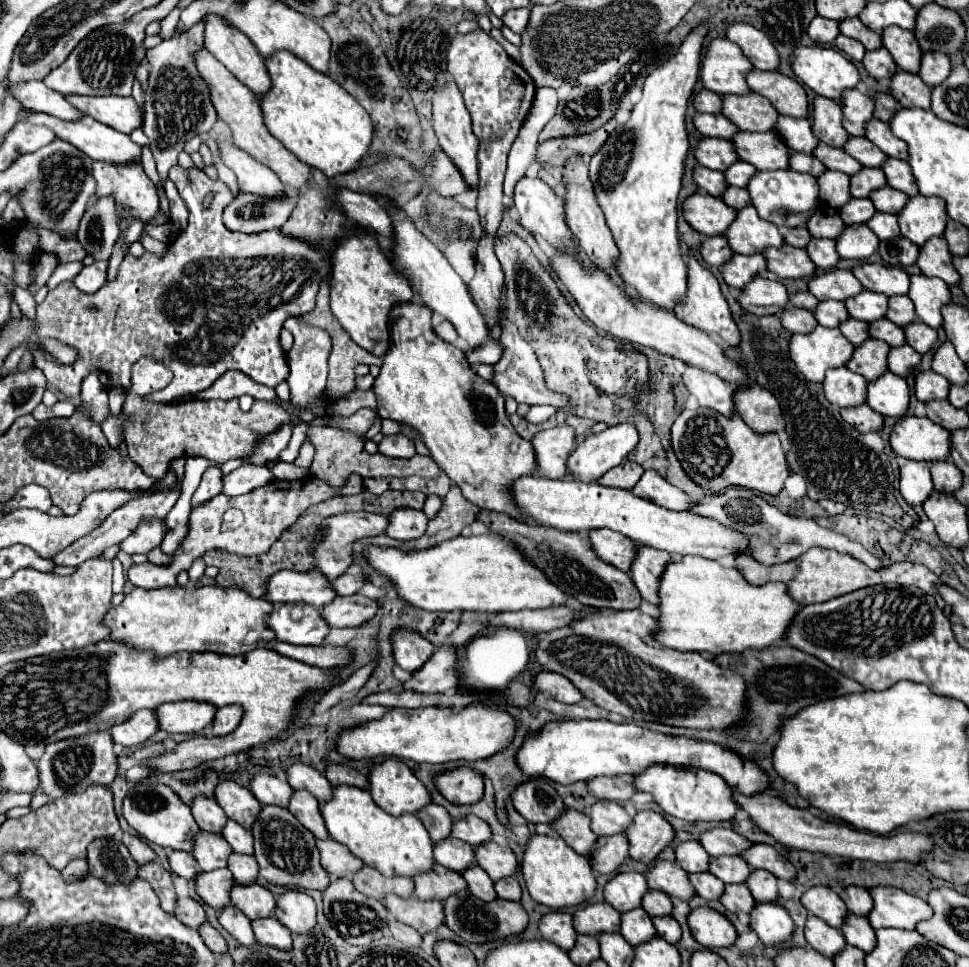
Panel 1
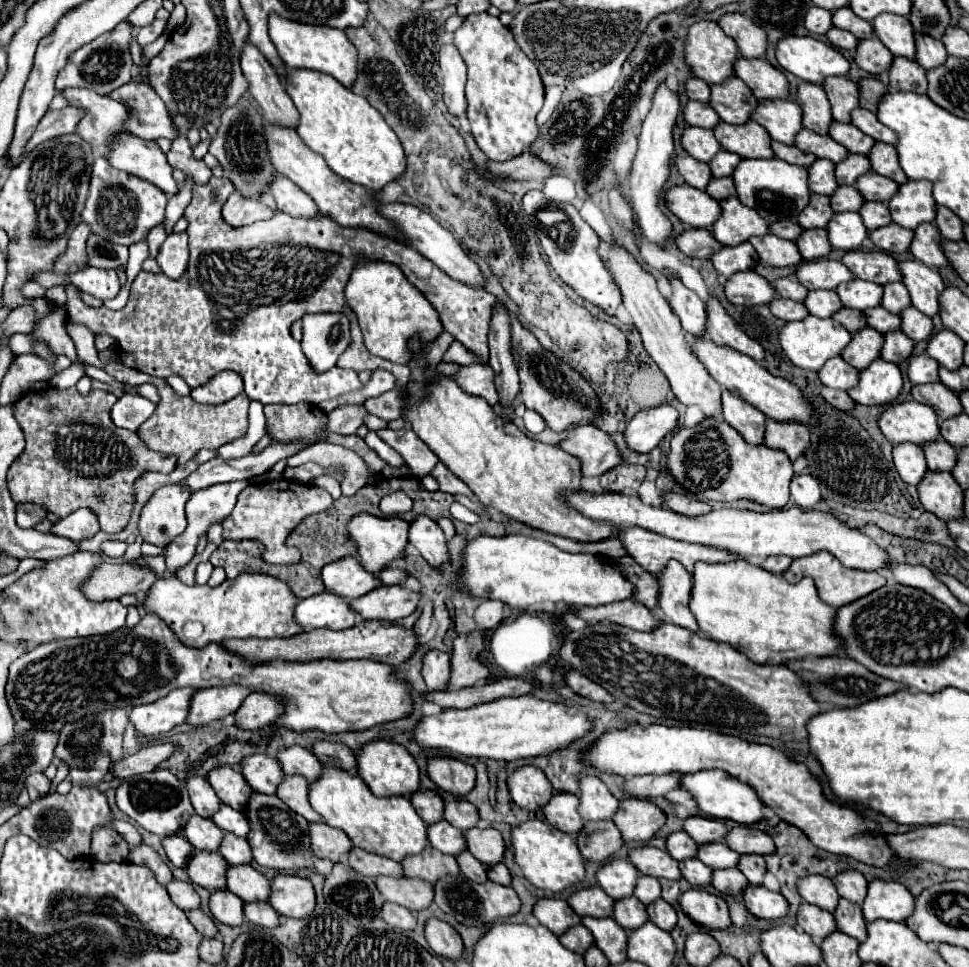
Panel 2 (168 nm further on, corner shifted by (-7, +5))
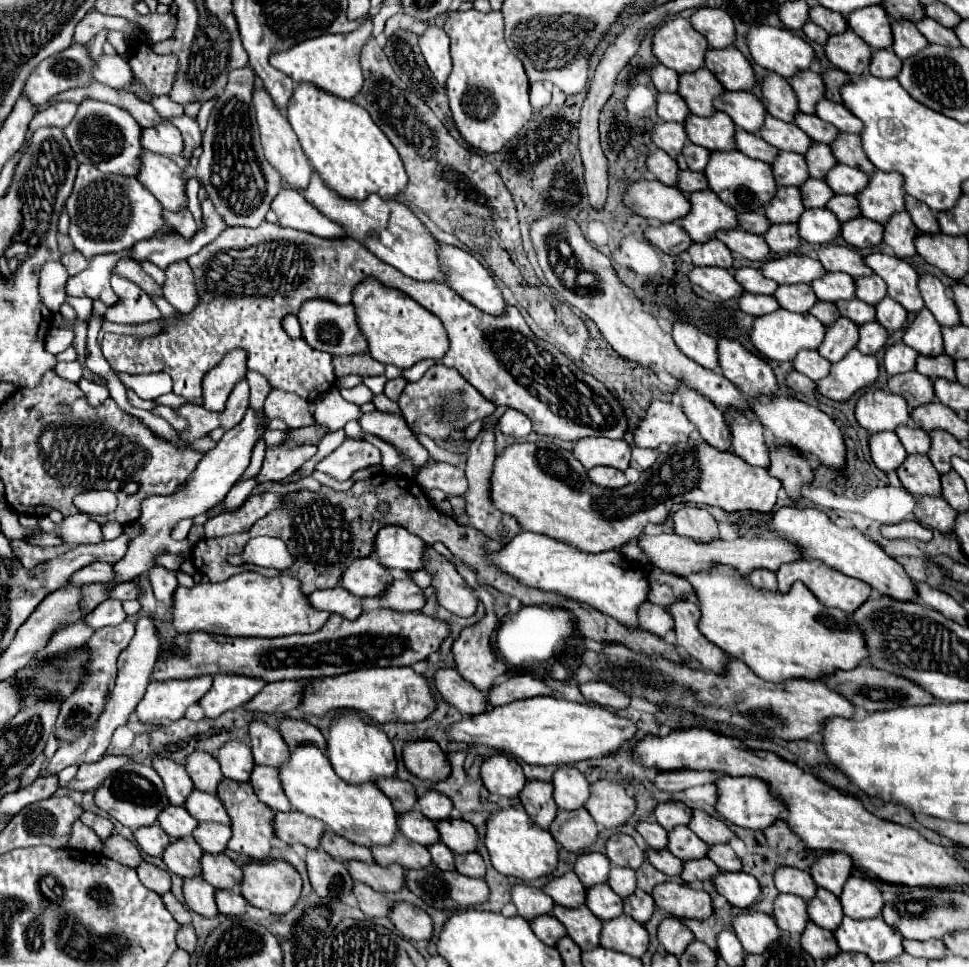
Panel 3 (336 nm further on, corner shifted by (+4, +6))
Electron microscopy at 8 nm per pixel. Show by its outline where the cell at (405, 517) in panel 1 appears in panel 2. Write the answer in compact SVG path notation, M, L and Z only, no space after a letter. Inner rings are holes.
M420 515L414 523L410 523L410 543L434 569L442 569L442 565L450 561L448 543L442 529L426 515Z

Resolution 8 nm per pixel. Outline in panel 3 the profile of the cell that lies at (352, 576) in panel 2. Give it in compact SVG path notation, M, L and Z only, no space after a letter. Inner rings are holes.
M367 556L353 560L351 566L345 568L339 586L355 596L379 596L391 582L391 572L379 566L379 562L373 556Z

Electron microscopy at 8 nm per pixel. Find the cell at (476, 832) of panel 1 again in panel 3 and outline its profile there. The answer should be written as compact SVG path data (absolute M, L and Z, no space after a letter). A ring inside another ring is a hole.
M435 790L427 792L425 796L419 798L419 804L417 808L433 822L439 822L439 820L447 820L451 818L451 810L453 810L453 802L445 796L445 794L439 794Z

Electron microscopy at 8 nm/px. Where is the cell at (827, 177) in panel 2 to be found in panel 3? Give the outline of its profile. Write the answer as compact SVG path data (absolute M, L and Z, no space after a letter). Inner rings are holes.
M781 152L773 162L775 180L781 186L803 186L809 180L809 170L803 154Z

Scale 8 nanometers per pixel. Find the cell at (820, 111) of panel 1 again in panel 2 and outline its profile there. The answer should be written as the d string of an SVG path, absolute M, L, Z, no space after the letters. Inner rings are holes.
M802 81L796 89L796 97L802 103L802 125L814 133L826 135L832 115L830 115L830 101L822 89L822 85Z

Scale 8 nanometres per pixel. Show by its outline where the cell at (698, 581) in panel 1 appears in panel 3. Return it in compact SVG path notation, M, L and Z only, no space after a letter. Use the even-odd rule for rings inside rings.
M719 564L717 568L693 572L691 576L687 576L687 580L691 580L691 586L697 594L697 604L701 610L697 626L701 634L715 646L725 650L729 656L743 660L763 680L779 682L791 676L821 678L835 668L855 668L863 662L863 658L867 658L867 650L863 648L863 634L859 632L859 628L853 628L853 624L849 622L849 614L819 604L819 600L815 600L815 596L803 582L795 582L789 592L763 590L755 588L749 578L745 578L739 570L723 564Z

